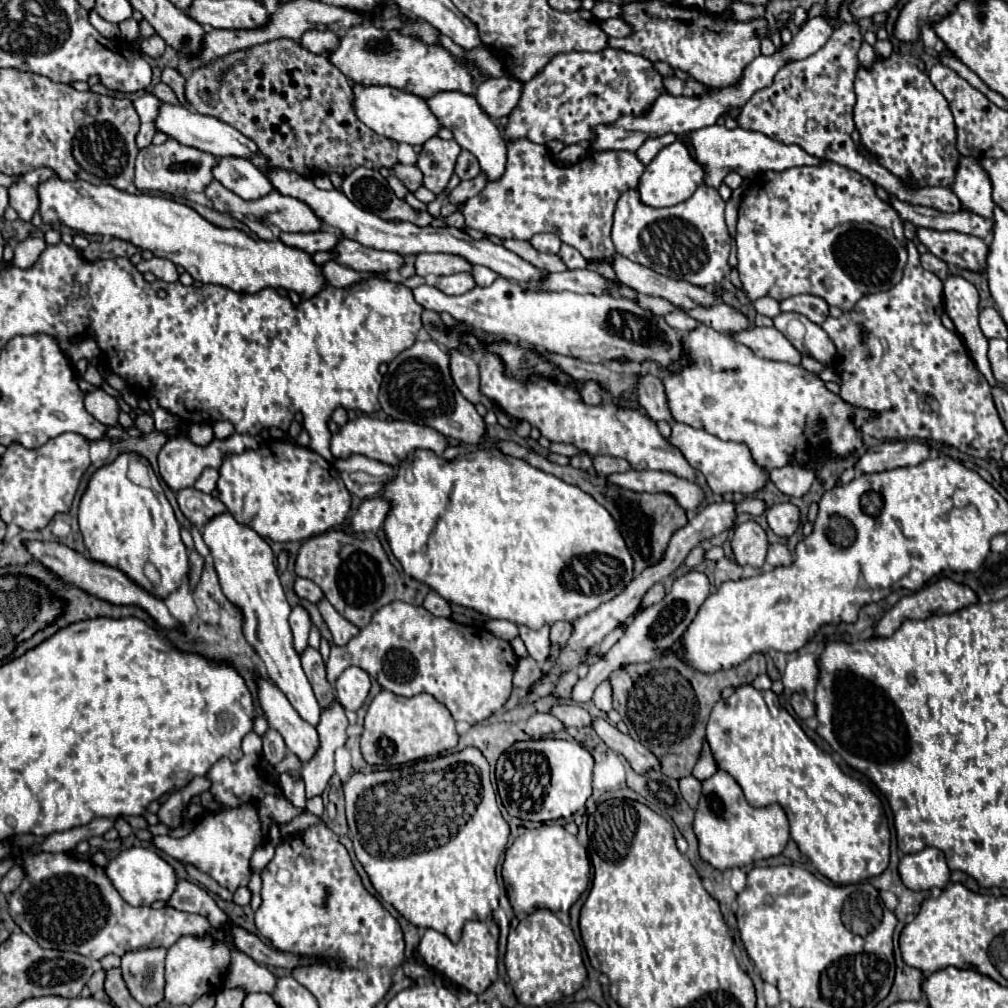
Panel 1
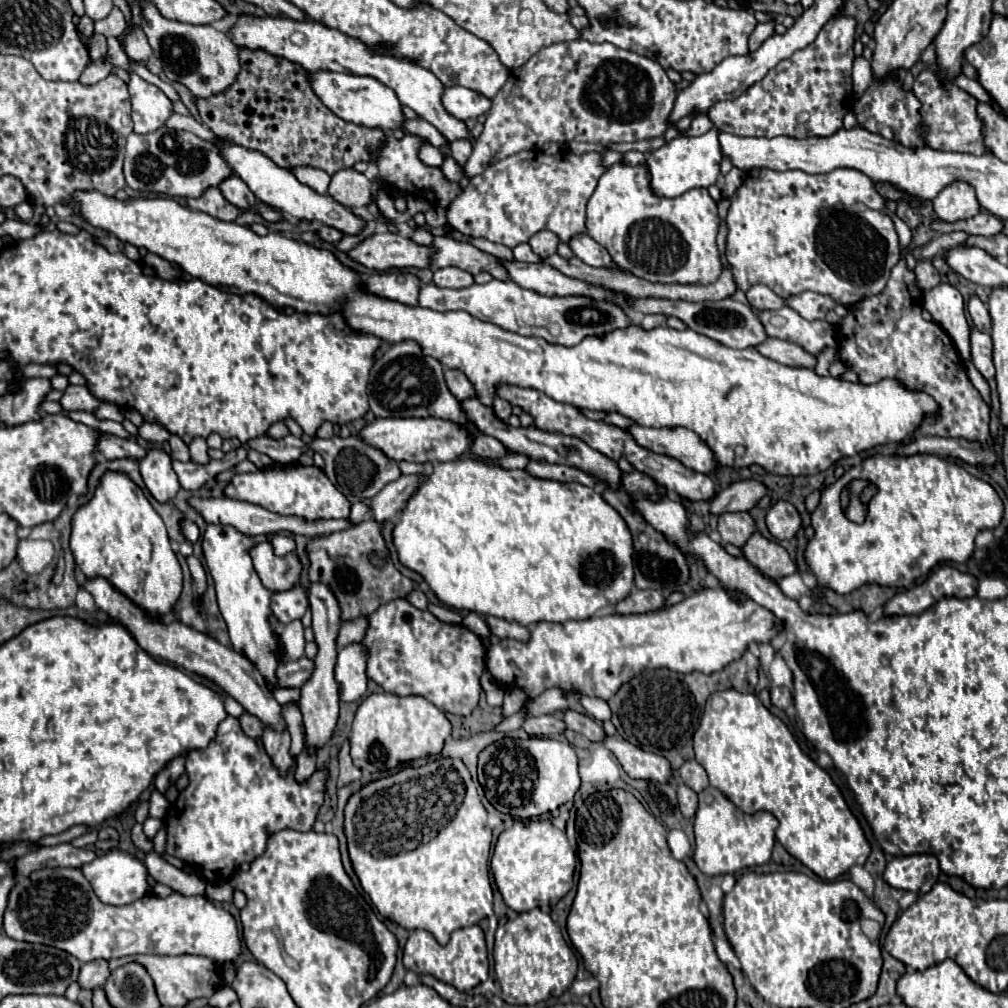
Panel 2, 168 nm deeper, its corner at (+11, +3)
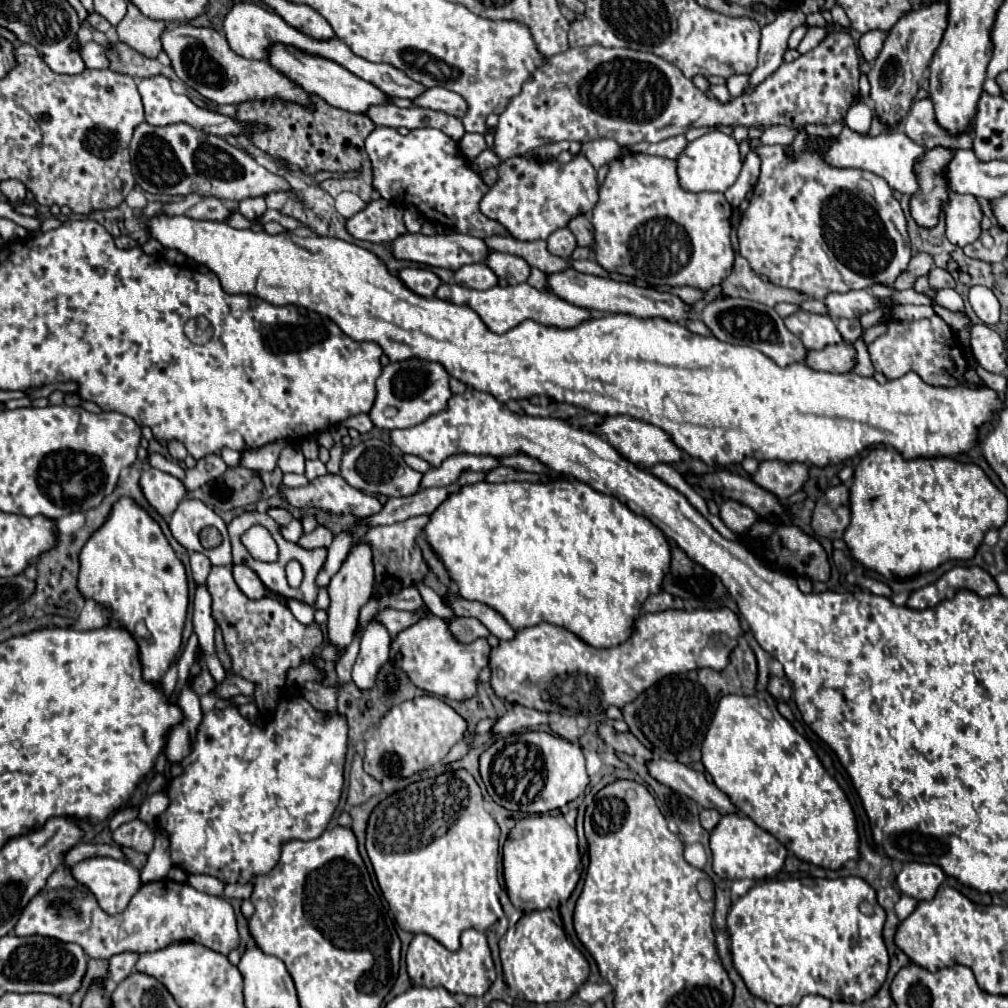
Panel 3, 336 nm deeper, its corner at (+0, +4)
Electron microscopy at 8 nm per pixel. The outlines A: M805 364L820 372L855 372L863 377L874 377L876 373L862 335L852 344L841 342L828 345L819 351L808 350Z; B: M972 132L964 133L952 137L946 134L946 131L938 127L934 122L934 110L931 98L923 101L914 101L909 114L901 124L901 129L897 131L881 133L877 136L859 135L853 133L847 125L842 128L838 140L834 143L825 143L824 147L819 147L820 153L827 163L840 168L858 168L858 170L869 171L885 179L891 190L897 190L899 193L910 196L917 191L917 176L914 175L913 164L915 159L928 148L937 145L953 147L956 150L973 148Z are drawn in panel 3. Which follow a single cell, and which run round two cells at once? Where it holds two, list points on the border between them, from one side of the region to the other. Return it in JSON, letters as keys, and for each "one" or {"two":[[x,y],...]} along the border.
{"A":{"two":[[851,344],[856,350],[855,364],[852,367],[852,371]]},"B":{"two":[[900,129],[913,140],[925,150]]}}

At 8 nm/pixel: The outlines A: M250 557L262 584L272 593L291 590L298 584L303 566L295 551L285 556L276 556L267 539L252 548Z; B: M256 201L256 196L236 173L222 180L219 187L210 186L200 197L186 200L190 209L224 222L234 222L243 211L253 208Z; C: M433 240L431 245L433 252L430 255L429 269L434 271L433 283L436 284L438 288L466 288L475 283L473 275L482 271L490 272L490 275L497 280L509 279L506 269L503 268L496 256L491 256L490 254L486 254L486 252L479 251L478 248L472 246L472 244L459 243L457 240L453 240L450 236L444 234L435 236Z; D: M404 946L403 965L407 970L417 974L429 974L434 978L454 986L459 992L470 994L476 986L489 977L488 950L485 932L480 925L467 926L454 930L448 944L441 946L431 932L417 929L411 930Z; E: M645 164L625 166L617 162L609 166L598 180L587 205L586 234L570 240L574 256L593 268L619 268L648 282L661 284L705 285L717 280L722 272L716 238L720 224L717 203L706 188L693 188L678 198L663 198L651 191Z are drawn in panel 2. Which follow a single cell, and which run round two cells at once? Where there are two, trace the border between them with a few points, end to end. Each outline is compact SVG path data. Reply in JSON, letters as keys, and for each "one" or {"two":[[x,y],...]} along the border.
{"A":"one","B":{"two":[[219,187],[221,193],[231,203],[243,210]]},"C":{"two":[[434,271],[439,267],[454,266],[465,269],[472,275]]},"D":"one","E":{"two":[[587,232],[605,249],[618,267]]}}

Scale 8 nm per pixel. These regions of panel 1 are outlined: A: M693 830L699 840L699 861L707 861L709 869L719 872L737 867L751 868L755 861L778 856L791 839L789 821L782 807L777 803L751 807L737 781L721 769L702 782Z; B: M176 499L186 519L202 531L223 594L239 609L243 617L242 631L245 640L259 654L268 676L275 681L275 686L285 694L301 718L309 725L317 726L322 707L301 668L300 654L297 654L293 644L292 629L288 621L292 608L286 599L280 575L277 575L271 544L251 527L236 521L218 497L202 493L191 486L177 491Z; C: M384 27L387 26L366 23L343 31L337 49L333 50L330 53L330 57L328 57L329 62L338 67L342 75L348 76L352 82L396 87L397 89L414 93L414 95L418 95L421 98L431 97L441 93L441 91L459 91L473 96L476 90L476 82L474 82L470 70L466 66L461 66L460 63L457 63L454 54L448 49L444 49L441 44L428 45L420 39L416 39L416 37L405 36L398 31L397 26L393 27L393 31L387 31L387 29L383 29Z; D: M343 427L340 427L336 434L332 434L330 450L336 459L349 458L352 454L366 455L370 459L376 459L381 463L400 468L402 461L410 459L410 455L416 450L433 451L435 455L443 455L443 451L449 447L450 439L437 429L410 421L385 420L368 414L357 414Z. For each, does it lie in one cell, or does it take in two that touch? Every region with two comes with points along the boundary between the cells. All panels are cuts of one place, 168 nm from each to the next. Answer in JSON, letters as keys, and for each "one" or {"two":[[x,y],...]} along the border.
{"A":"one","B":{"two":[[227,512],[216,514],[202,530]]},"C":"one","D":"one"}

